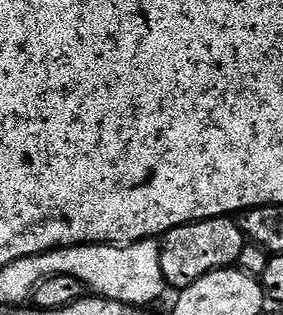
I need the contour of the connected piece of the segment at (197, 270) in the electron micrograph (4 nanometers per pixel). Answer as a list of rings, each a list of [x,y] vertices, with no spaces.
[[[236,218],[200,219],[171,229],[160,240],[163,277],[170,288],[184,289],[212,271],[234,266],[243,253],[246,237]]]

